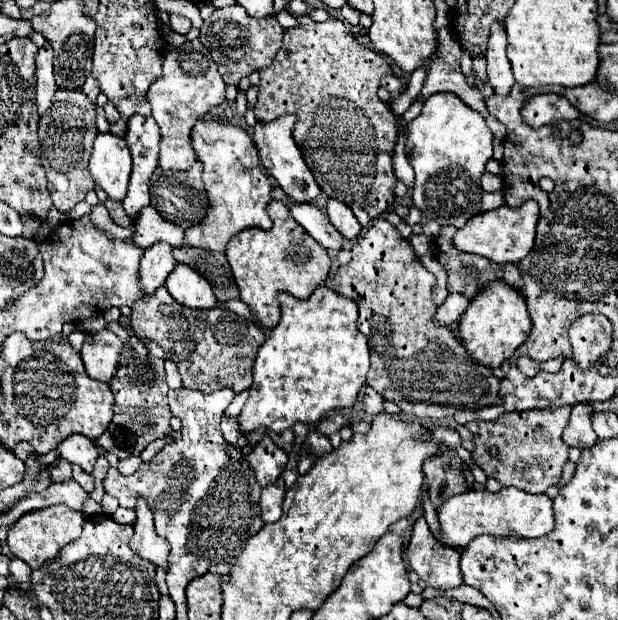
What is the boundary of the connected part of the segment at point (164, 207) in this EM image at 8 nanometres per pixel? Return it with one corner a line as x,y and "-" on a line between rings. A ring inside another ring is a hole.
197,161
189,171
167,171
167,175
163,175
161,169
155,169
151,179
151,205
161,213
163,219
181,225
183,229
199,225
199,221
205,217
209,209
209,199
201,181
201,173
203,173
201,161
-
163,187
173,187
173,191
163,191

